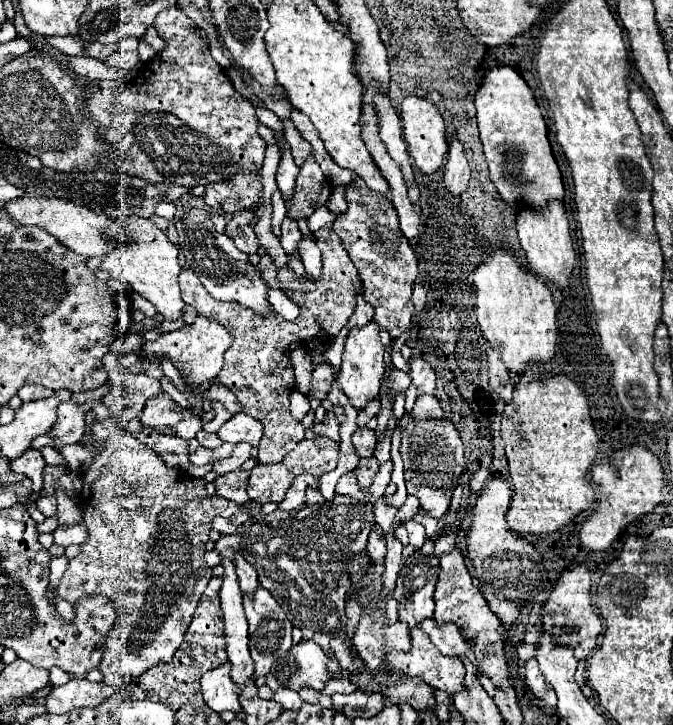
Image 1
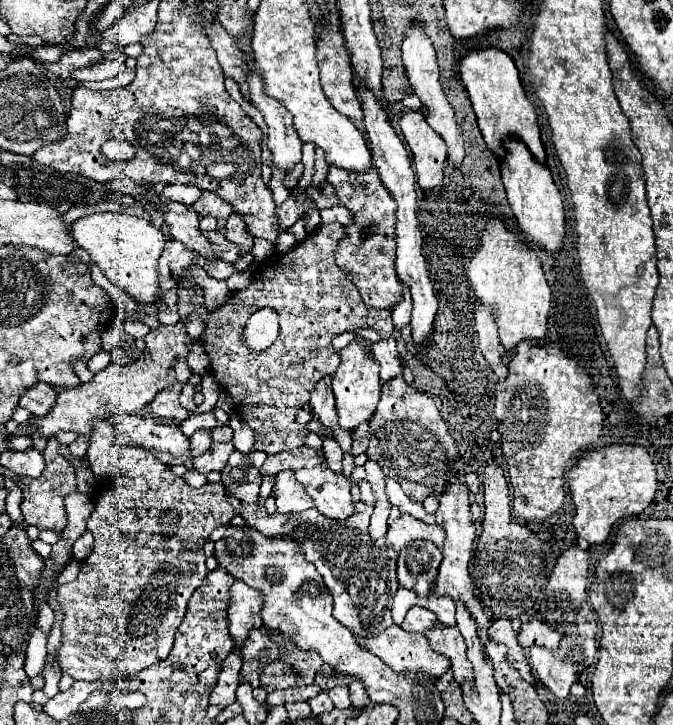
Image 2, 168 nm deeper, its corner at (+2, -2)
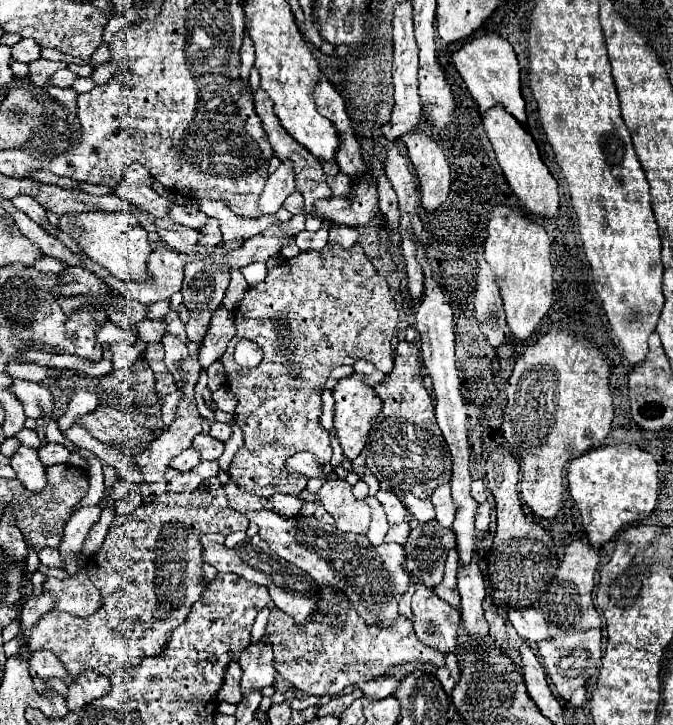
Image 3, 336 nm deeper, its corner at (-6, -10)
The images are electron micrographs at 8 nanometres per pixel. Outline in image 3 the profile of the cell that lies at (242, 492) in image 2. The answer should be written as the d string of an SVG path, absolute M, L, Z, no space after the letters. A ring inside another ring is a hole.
M275 492L273 496L267 498L271 508L277 512L277 514L283 514L283 516L297 516L299 510L301 510L301 500L297 496L289 496L289 494L281 494L281 492Z

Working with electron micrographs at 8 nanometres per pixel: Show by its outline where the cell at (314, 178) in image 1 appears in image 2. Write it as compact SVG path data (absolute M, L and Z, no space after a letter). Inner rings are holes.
M317 150L315 152L315 176L313 176L313 184L315 186L321 184L321 182L325 182L327 170L329 170L329 166L327 166L327 162L323 158L323 150Z

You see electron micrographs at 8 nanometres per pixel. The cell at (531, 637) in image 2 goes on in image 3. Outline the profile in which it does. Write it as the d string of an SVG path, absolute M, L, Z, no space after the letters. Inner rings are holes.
M535 608L509 610L507 618L513 624L513 628L517 630L517 634L531 644L551 638L549 636L549 626L547 626L541 610L535 610Z

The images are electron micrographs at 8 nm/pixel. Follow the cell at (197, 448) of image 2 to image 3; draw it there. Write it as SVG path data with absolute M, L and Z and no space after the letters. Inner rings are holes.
M187 448L187 450L183 450L179 456L175 456L175 458L171 460L171 468L177 468L177 470L181 470L181 472L189 472L189 470L193 470L199 462L201 462L199 450Z

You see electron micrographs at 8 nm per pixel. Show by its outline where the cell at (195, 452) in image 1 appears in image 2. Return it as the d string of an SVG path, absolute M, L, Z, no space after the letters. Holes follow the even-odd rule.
M117 414L109 422L115 426L115 442L119 446L141 446L173 456L189 456L189 438L177 424L163 424L135 414Z

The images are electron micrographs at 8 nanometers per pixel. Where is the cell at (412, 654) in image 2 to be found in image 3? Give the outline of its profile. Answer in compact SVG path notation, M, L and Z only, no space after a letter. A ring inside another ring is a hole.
M321 586L319 596L321 602L315 620L295 624L291 616L273 608L267 622L265 640L275 652L273 666L295 688L315 696L337 696L345 686L381 676L397 664L423 662L437 668L445 666L445 656L425 646L415 636L413 624L407 618L399 616L391 628L367 626L339 590L327 590L327 586Z

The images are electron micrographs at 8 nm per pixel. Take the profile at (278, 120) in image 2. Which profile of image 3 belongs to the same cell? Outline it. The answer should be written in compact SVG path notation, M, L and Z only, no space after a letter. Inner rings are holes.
M285 158L281 160L279 168L267 178L267 184L261 194L261 210L263 214L275 214L283 200L295 190L295 164Z

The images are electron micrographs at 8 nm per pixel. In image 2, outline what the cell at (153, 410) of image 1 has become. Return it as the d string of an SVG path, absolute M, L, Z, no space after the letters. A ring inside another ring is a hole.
M167 386L163 388L155 400L147 406L149 414L157 420L165 420L169 424L177 424L177 422L183 422L185 418L189 418L189 410L185 410L181 404L179 404L179 394L181 394L181 388L183 386Z

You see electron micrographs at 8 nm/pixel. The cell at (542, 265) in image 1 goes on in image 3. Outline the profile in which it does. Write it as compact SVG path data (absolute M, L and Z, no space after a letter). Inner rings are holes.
M495 106L495 110L489 110L483 118L483 126L487 130L487 136L493 144L493 150L497 154L497 162L511 186L511 190L515 192L515 196L519 198L521 206L535 216L545 216L545 218L555 218L559 214L559 192L557 192L557 182L555 178L549 174L547 166L541 160L539 148L533 142L531 134L519 126L515 122L515 118L511 118L511 114L507 114L505 110L499 110L499 106Z

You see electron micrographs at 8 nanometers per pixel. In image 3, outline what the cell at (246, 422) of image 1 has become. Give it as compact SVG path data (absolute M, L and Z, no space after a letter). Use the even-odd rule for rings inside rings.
M203 432L193 438L193 446L201 450L203 460L217 460L223 454L223 442L219 442Z

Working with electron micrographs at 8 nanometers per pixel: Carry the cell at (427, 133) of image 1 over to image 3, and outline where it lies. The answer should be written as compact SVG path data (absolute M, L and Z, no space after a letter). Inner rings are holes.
M411 132L401 138L407 144L409 158L417 170L419 186L423 190L423 206L427 210L439 208L449 194L451 172L441 146L423 132Z

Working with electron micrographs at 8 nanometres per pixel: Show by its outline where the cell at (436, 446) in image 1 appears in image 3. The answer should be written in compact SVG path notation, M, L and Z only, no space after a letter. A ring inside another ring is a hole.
M399 342L395 354L397 356L393 370L385 376L383 384L377 384L373 388L383 400L383 410L379 412L379 418L375 418L371 438L367 438L367 446L363 450L365 464L377 476L377 480L381 484L387 484L389 488L391 480L397 480L397 488L403 490L401 482L407 482L409 474L409 478L413 480L409 480L409 490L405 492L427 500L439 484L447 484L451 480L451 456L435 420L433 400L421 380L417 380L417 374L421 374L417 356L419 350L415 348L415 344Z

